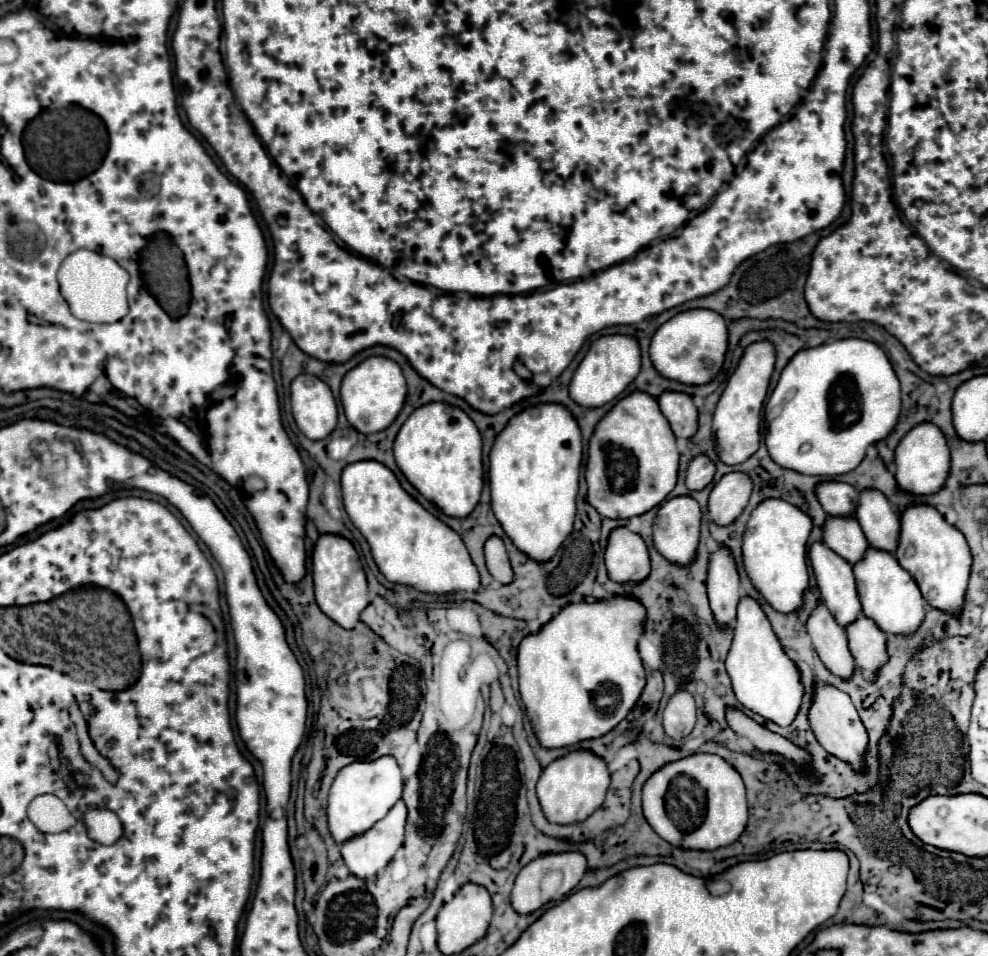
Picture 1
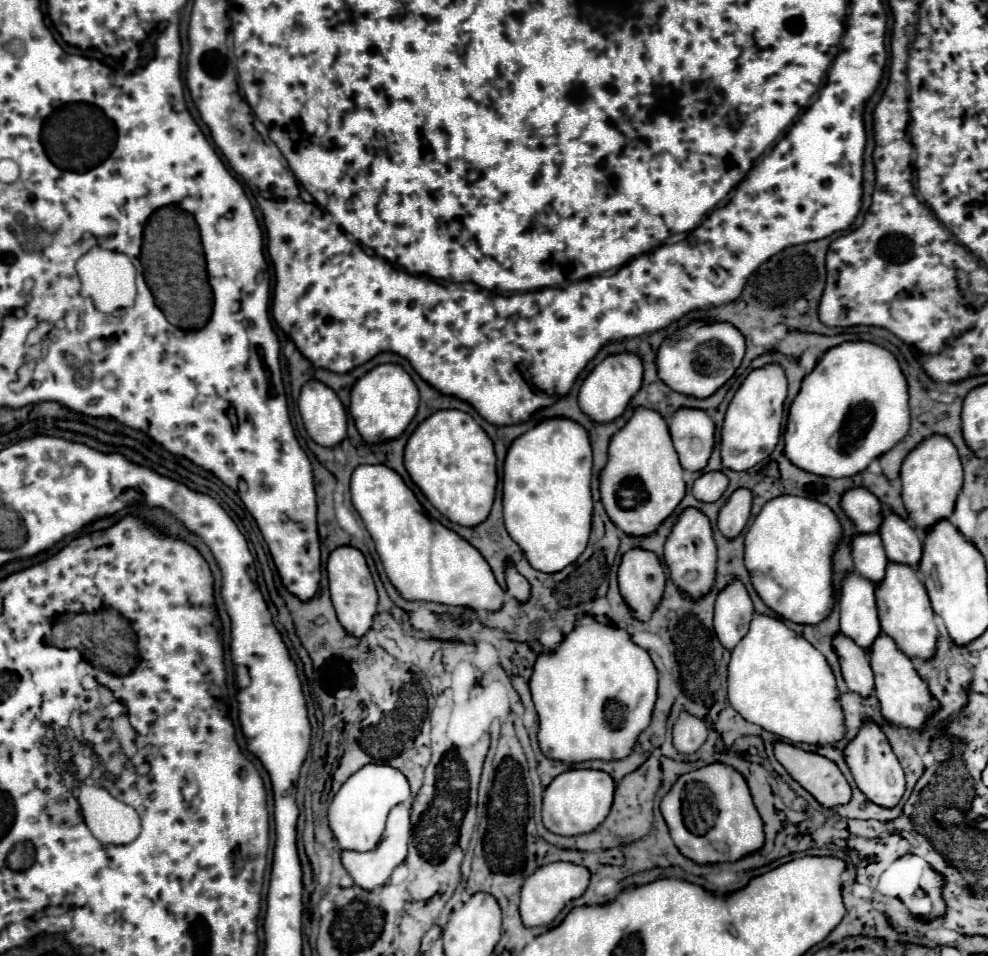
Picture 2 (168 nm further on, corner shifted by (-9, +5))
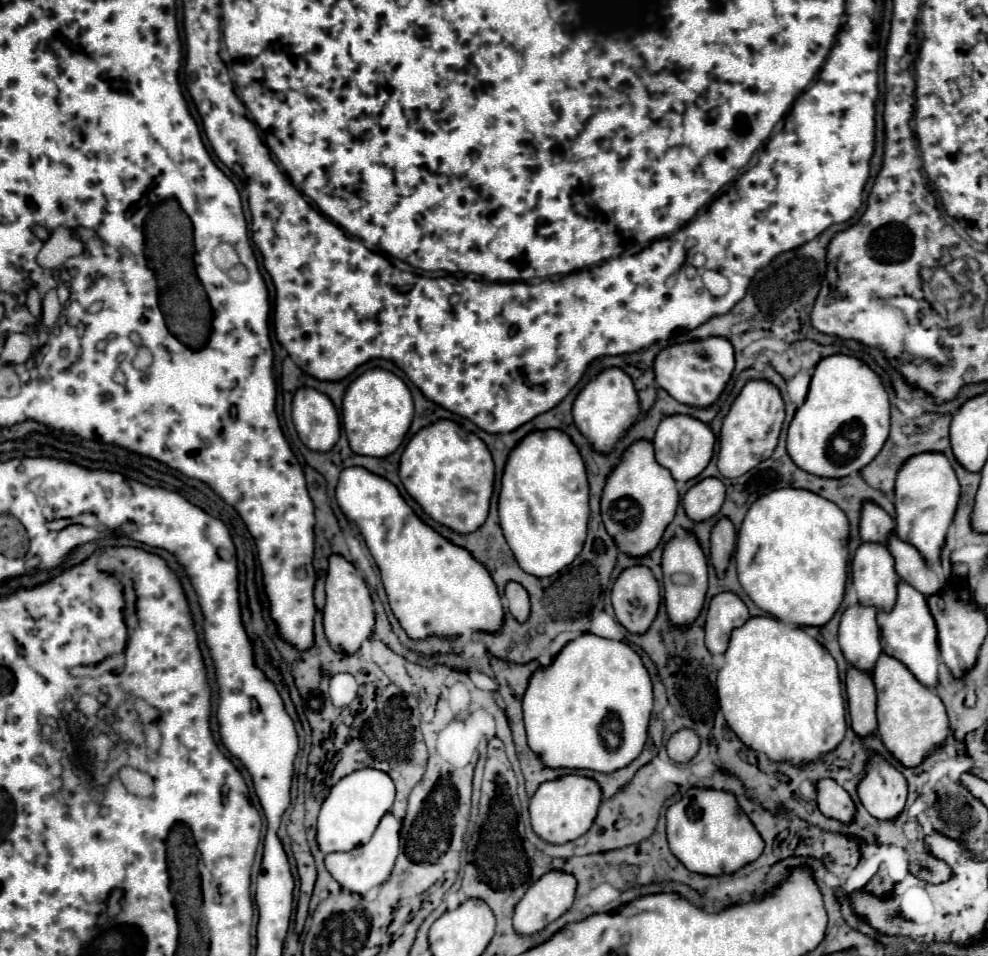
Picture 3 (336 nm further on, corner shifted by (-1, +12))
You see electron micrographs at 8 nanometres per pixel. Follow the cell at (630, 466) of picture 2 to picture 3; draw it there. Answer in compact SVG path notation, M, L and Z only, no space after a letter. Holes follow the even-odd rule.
M650 441L634 443L606 481L602 495L602 519L618 549L632 557L646 557L662 539L678 507L676 481L656 463Z

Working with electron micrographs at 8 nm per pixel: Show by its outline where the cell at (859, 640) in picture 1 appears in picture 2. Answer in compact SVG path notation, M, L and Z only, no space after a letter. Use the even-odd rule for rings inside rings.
M884 632L880 634L880 638L876 638L876 642L872 642L872 650L868 650L868 656L876 680L876 696L880 700L882 714L898 726L922 728L926 718L938 708L938 702L928 694L926 682L918 676L914 662Z

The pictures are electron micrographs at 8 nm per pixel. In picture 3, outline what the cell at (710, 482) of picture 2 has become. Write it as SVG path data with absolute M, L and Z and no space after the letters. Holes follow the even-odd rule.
M702 479L700 483L696 483L684 497L684 509L686 515L694 521L708 521L712 519L722 503L724 503L724 483L720 479Z

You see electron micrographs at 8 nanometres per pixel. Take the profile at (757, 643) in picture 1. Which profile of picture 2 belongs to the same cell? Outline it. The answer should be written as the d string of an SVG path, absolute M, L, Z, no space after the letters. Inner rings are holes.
M756 614L750 622L748 634L732 650L728 666L728 700L748 722L770 730L774 736L790 744L832 744L844 736L842 708L838 706L836 682L826 658L780 618L768 614Z

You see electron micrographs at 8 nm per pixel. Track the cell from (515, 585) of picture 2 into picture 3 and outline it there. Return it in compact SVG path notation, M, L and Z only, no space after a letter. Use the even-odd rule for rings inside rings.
M508 583L506 585L506 601L508 601L508 613L518 621L524 623L530 617L530 599L524 587L520 583Z

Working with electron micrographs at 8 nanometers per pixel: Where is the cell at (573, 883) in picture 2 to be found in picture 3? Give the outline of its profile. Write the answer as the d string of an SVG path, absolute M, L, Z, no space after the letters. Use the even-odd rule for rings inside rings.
M550 871L544 877L540 877L536 883L530 885L526 891L524 899L518 903L514 911L514 931L518 935L530 937L538 935L546 925L556 921L562 913L566 913L574 901L574 891L576 891L576 879L564 871Z

